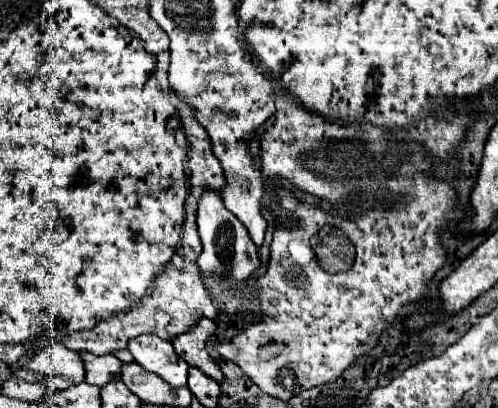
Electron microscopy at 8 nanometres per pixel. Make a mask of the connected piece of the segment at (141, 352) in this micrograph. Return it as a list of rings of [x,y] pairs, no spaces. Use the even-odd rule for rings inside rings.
[[[143,334],[129,342],[129,352],[141,368],[157,374],[169,386],[187,386],[189,364],[175,354],[173,344],[169,340],[163,340],[153,334]]]

